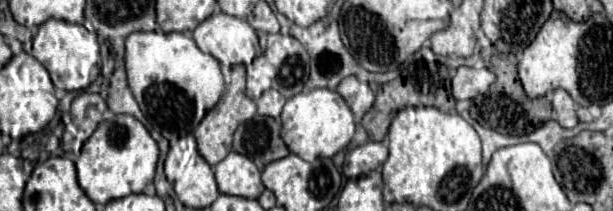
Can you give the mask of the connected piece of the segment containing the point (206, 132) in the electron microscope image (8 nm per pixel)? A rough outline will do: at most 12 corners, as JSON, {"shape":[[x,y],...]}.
{"shape":[[245,92],[223,94],[195,128],[199,154],[215,168],[233,132],[255,116]]}

